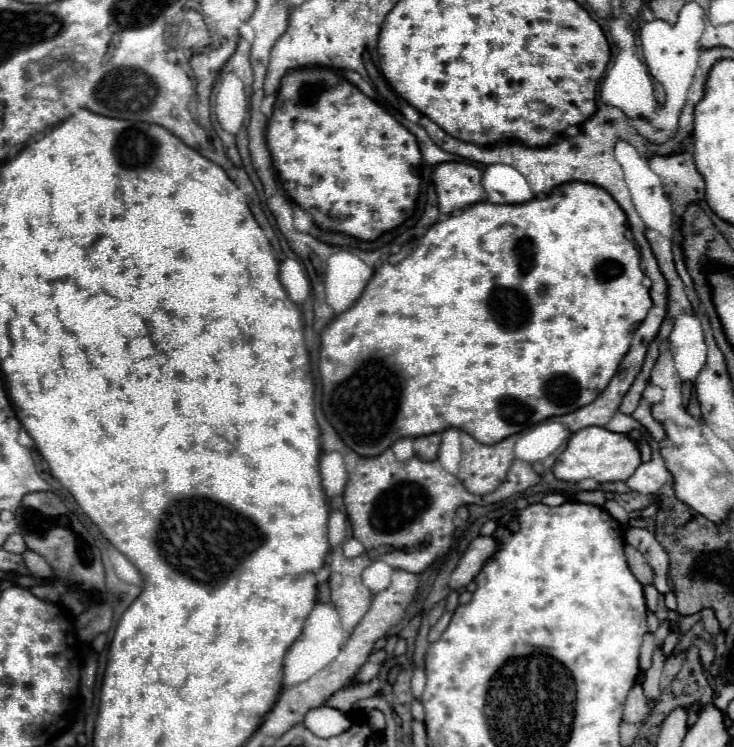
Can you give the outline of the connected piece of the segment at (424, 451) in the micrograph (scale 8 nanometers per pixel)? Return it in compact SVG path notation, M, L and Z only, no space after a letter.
M428 434L414 438L414 450L422 460L436 460L440 448L440 434Z

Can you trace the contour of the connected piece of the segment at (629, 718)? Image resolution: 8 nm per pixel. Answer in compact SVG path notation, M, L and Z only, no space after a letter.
M634 684L634 688L630 690L630 694L626 698L626 704L624 704L624 722L638 724L638 722L644 722L648 718L648 714L650 714L650 706L646 702L642 686Z

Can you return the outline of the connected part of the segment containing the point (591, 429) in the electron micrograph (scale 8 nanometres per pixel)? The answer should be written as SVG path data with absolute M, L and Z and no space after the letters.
M588 426L570 436L566 450L558 456L552 472L558 480L580 482L584 478L592 478L596 482L616 482L628 480L640 462L638 446L626 434L616 434L600 426Z

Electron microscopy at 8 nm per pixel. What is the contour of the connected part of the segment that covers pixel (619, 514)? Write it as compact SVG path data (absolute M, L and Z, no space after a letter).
M606 500L604 508L606 508L608 514L612 514L622 526L628 526L628 524L630 524L630 514L628 514L616 500Z

